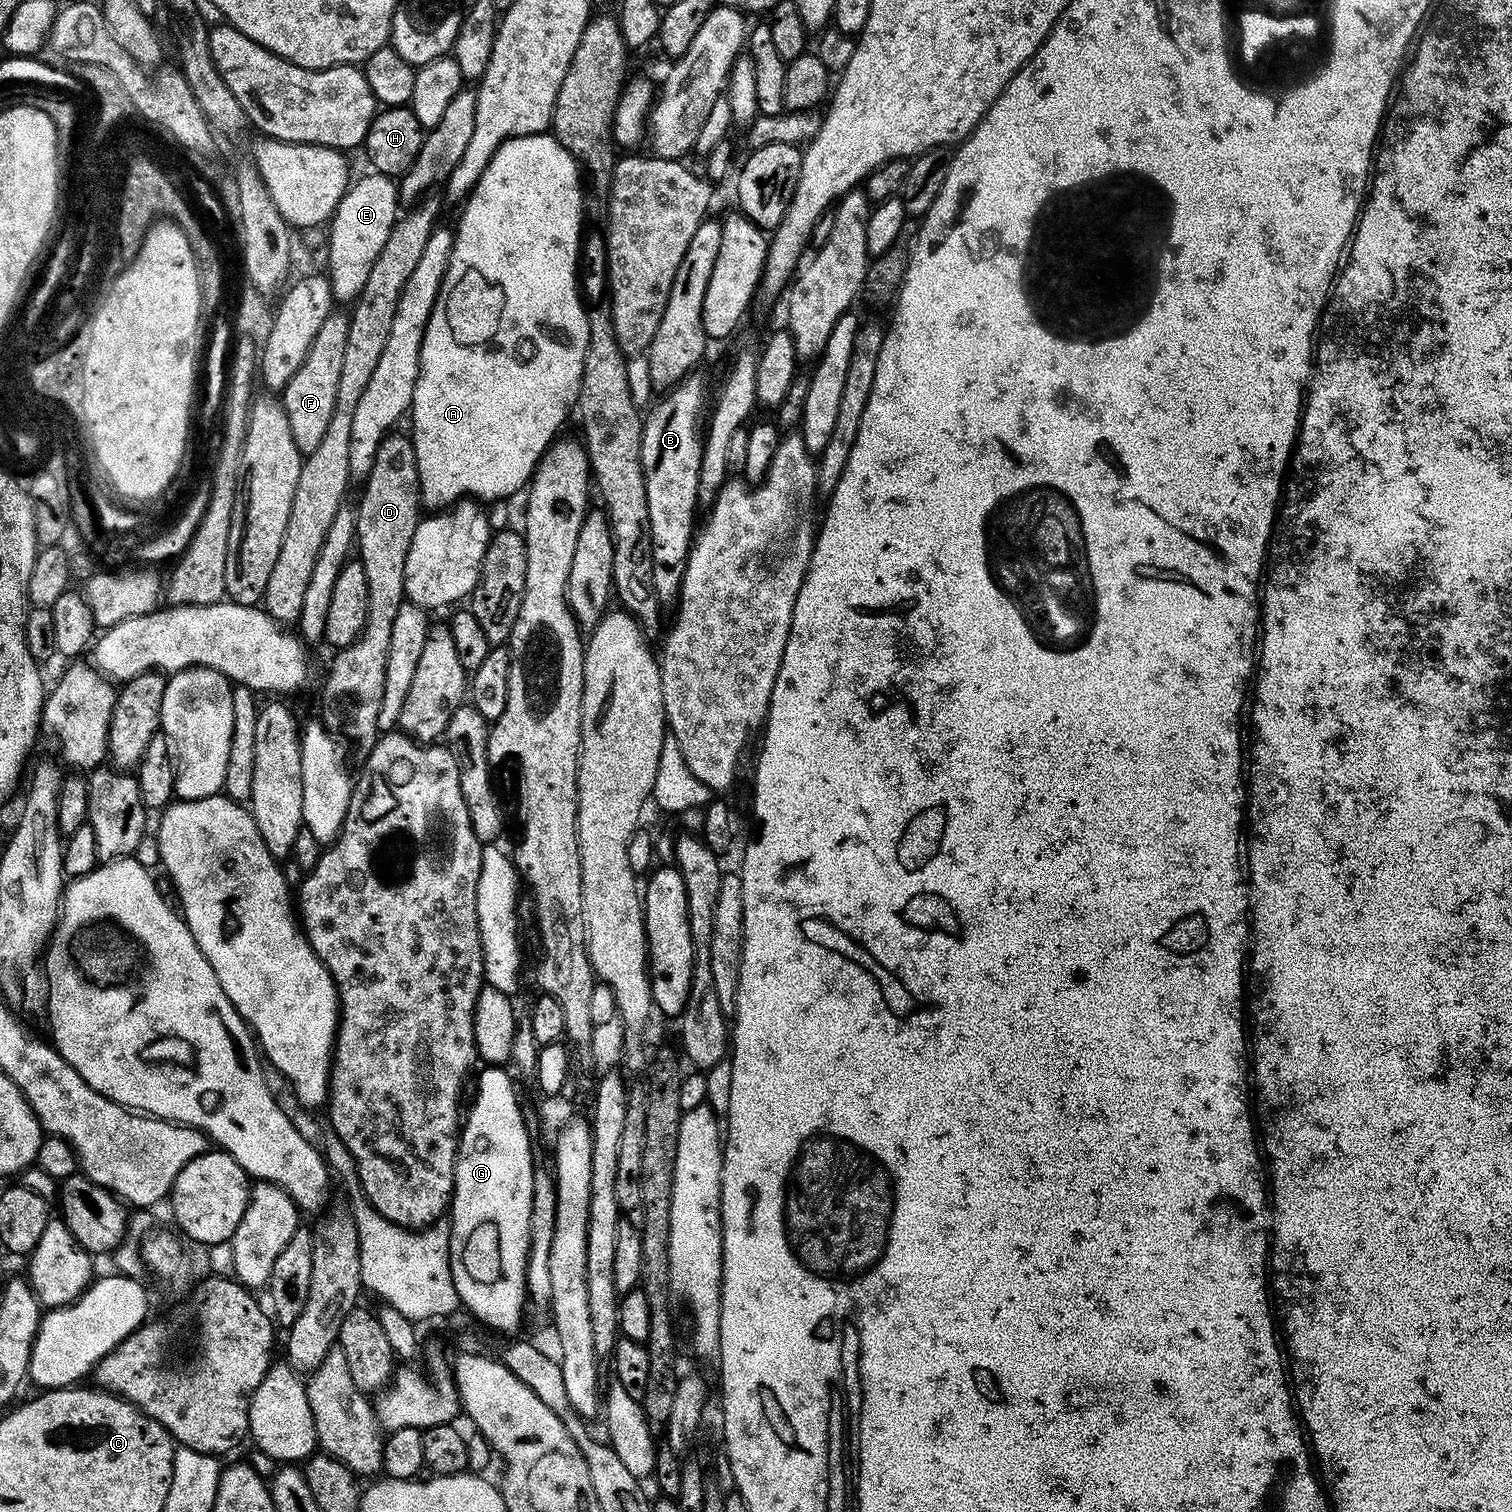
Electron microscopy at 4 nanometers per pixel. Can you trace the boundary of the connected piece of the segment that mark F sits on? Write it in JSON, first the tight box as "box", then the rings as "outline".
{"box":[282,310,348,457],"outline":[[[333,310],[322,322],[322,330],[318,330],[318,335],[314,338],[306,356],[306,362],[302,362],[302,366],[298,368],[298,374],[294,374],[294,378],[290,378],[290,382],[282,389],[284,413],[290,422],[290,434],[294,437],[294,446],[298,446],[301,457],[314,454],[314,449],[322,443],[322,437],[330,427],[330,418],[334,418],[334,402],[338,402],[338,382],[342,375],[347,333],[348,316],[340,313],[340,310]]]}

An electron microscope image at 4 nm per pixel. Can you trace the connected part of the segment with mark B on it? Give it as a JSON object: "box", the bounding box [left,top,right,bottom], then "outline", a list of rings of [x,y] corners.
{"box":[640,374,704,606],"outline":[[[689,374],[675,385],[671,390],[663,393],[664,400],[657,399],[651,405],[652,413],[643,417],[644,429],[642,430],[642,454],[640,461],[642,462],[642,470],[646,478],[646,506],[650,506],[650,534],[652,535],[652,585],[654,586],[654,594],[660,599],[661,605],[672,606],[677,603],[680,595],[680,587],[682,586],[682,578],[686,574],[686,562],[688,555],[692,549],[692,541],[694,539],[694,529],[698,524],[698,516],[696,520],[696,508],[698,509],[698,474],[700,473],[700,463],[702,462],[702,454],[704,453],[704,445],[702,443],[702,418],[700,415],[704,412],[704,380],[700,374]]]}

